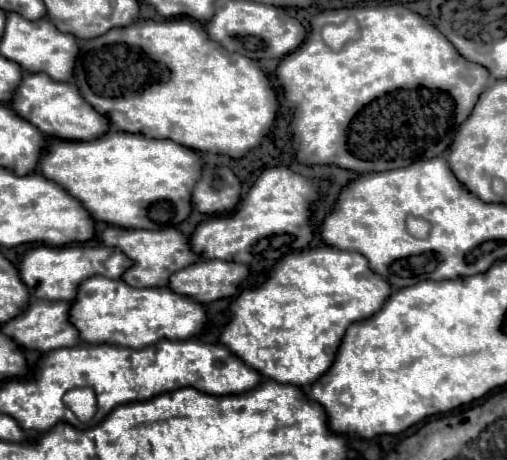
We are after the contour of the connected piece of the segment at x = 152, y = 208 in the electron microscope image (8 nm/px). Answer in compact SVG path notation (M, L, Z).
M110 129L94 141L52 139L46 153L42 153L38 169L44 177L50 177L50 181L58 181L72 197L78 197L96 221L126 229L166 229L180 225L190 215L190 195L202 175L202 159L194 149L174 143L172 139L150 139Z

